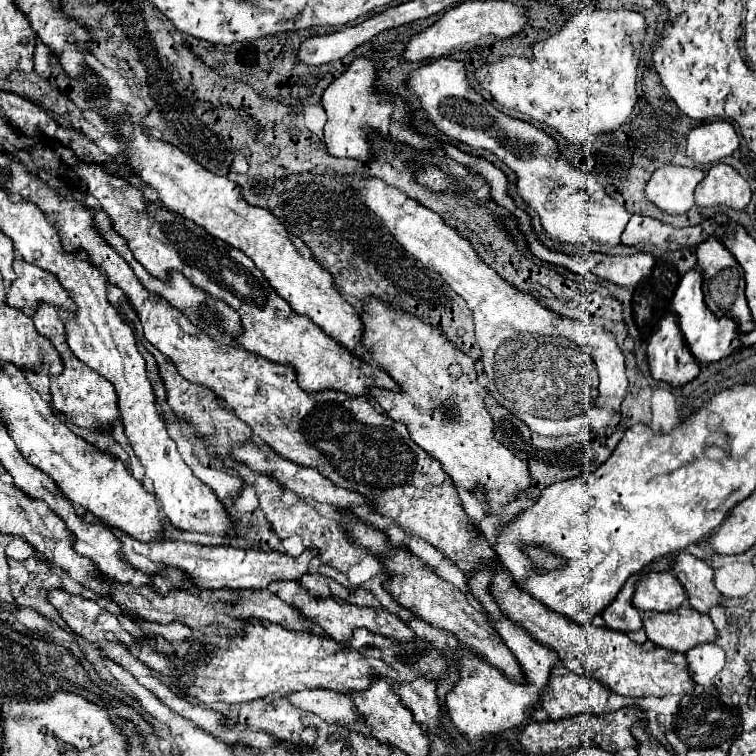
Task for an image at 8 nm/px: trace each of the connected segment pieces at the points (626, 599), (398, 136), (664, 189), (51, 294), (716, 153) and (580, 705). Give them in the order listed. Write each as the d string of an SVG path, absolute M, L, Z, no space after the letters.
M639 575L629 577L627 583L623 585L623 589L617 593L615 601L611 605L607 605L607 609L603 611L603 619L609 629L629 633L629 631L637 631L643 627L639 611L631 605L637 579L639 579Z
M363 57L355 59L351 67L337 77L323 93L321 105L327 111L327 123L325 123L325 145L327 153L331 157L349 157L349 159L373 159L373 147L371 147L371 133L377 129L387 133L393 141L401 141L415 151L429 151L433 143L437 143L431 137L423 137L415 133L409 125L409 105L391 95L391 93L377 93L375 89L375 59Z
M665 165L657 169L647 187L647 199L669 215L683 215L693 207L693 191L705 173L697 167Z
M15 261L13 267L17 271L17 281L7 293L7 305L23 311L35 311L41 303L49 303L63 311L75 313L75 303L65 293L65 289L59 287L59 281L51 273L25 261Z
M713 121L687 135L687 157L697 165L709 165L729 157L739 147L739 137L731 123Z
M557 665L551 669L541 707L549 713L549 719L563 719L579 713L607 713L611 711L607 699L607 687Z

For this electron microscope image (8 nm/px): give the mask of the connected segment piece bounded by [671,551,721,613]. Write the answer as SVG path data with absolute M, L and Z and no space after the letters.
M681 551L671 557L671 571L685 587L687 599L693 609L697 609L699 613L707 613L709 607L719 605L721 593L713 585L713 567L707 561Z

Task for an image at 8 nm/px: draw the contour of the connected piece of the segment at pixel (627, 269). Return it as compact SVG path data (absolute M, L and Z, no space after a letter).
M629 255L629 257L603 257L593 273L597 273L597 277L601 277L601 279L611 281L617 287L637 287L643 279L647 279L651 275L651 269L653 269L651 261L643 261L643 257Z

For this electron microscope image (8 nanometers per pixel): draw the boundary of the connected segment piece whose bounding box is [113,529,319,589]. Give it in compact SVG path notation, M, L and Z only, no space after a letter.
M113 529L113 533L121 541L119 557L123 557L131 567L141 569L147 575L159 573L165 567L179 567L187 573L197 589L267 589L273 581L299 581L313 557L317 557L317 549L305 549L299 557L291 557L281 551L261 551L261 549L239 549L231 545L199 545L199 543L183 543L183 541L163 541L163 543L141 543L127 533Z

